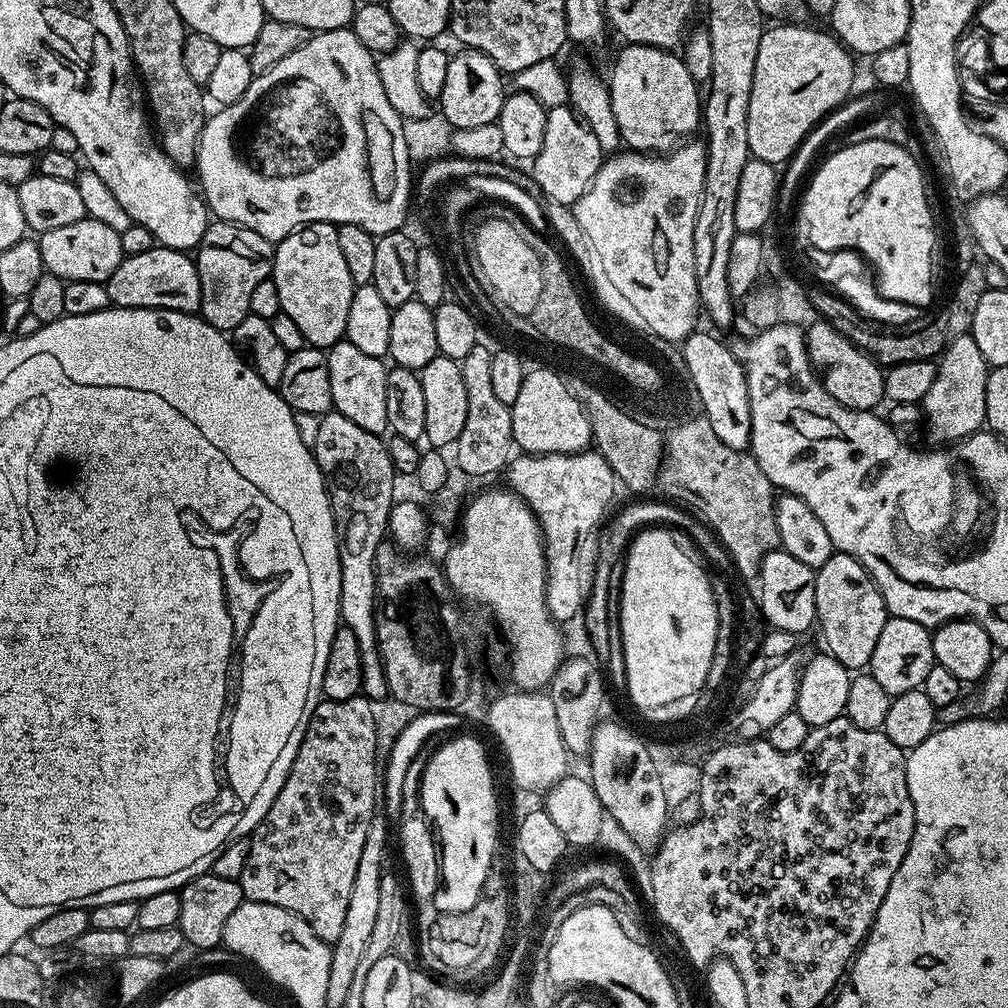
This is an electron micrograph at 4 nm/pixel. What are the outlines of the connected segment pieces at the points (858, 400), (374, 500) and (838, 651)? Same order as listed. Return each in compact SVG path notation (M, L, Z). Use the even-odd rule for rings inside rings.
M813 319L812 325L807 325L804 341L808 351L808 360L813 366L820 383L824 385L830 398L834 398L842 406L853 408L859 412L870 412L879 409L880 403L885 403L884 373L885 369L877 364L872 357L866 355L858 346L854 346L834 326L825 320Z
M331 411L321 417L319 417L318 423L320 424L316 428L316 444L314 440L314 455L318 466L320 467L320 473L324 476L324 483L328 485L328 498L332 501L332 517L336 519L336 531L338 533L338 539L340 542L340 569L342 570L342 590L340 591L340 618L343 627L354 630L355 636L358 637L358 646L360 647L360 653L362 654L362 686L360 687L361 693L367 696L369 700L373 702L379 702L379 700L388 700L390 693L387 686L386 670L383 669L383 658L380 656L380 652L376 644L376 613L378 605L378 589L376 586L376 555L378 554L378 546L385 543L388 536L388 519L392 513L392 506L394 503L394 497L392 497L392 491L396 488L398 483L398 477L394 466L392 465L392 459L388 453L388 445L377 433L367 432L362 430L362 426L354 426L354 422L350 422L350 418L346 418L342 413L338 411Z
M833 551L830 562L815 569L815 574L816 624L824 635L827 655L833 656L843 668L867 669L872 662L874 646L882 634L882 626L886 626L889 617L888 608L872 575L850 552L838 551Z

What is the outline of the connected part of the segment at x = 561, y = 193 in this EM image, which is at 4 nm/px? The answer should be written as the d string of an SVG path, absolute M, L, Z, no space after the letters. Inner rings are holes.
M559 104L548 109L546 118L546 138L542 138L542 150L538 150L532 161L531 175L541 188L541 197L550 200L553 205L571 206L584 192L592 179L598 174L602 163L602 153L594 130L568 104Z

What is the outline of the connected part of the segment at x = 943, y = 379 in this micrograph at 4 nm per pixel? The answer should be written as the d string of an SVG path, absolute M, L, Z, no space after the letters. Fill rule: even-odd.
M971 334L949 339L938 357L934 383L922 401L922 432L928 435L929 445L956 446L985 427L989 371L990 365Z

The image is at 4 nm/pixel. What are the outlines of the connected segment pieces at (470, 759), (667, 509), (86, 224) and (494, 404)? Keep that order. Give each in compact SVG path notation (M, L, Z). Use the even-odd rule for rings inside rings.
M456 734L452 737L453 740L448 740L445 742L444 745L441 746L440 749L437 750L436 753L433 754L432 757L428 760L428 765L424 768L424 773L420 776L420 808L419 811L423 813L425 817L430 821L431 827L434 829L435 835L438 837L438 847L439 847L439 888L436 892L436 904L437 904L437 910L438 912L465 912L466 910L470 910L475 906L476 903L480 900L480 897L484 895L484 883L486 882L486 878L490 874L490 870L492 867L494 867L494 861L492 860L496 856L496 819L499 818L500 812L498 809L496 809L496 784L494 781L492 781L492 768L490 765L488 765L488 756L486 753L484 753L484 744L480 740L475 740L472 736L458 736L462 734Z
M671 503L668 504L636 504L633 508L628 508L625 512L618 513L612 521L609 519L607 521L607 524L609 523L608 529L606 529L607 524L603 529L603 532L605 532L604 537L600 540L600 565L597 566L592 580L590 576L590 595L587 597L582 609L584 632L588 635L588 640L592 643L593 650L596 651L597 657L595 656L595 659L597 661L607 662L610 658L610 629L606 627L606 622L609 618L606 589L610 586L610 573L614 566L622 563L622 557L627 553L628 546L632 543L636 533L643 532L644 529L653 526L663 526L669 530L675 530L677 533L685 532L704 551L705 558L716 567L716 570L724 570L720 568L731 569L733 567L732 557L728 555L728 551L716 539L712 529L707 524L697 519L691 511L685 510L680 506L673 506ZM671 506L676 508L671 508Z
M87 218L70 222L70 226L57 226L54 230L39 233L38 243L45 269L65 282L105 283L125 257L120 233L110 230L110 226L102 226L102 222Z
M478 342L474 346L474 350L470 350L470 354L466 354L466 358L460 361L460 369L462 370L462 382L466 385L466 423L462 426L462 434L458 434L454 445L454 451L456 451L456 460L454 456L454 464L461 468L468 476L492 476L495 472L503 473L507 469L510 461L514 456L514 445L512 442L512 409L510 405L506 402L499 400L497 396L494 395L492 377L490 375L490 362L492 361L493 349L491 347L487 348L484 342Z

